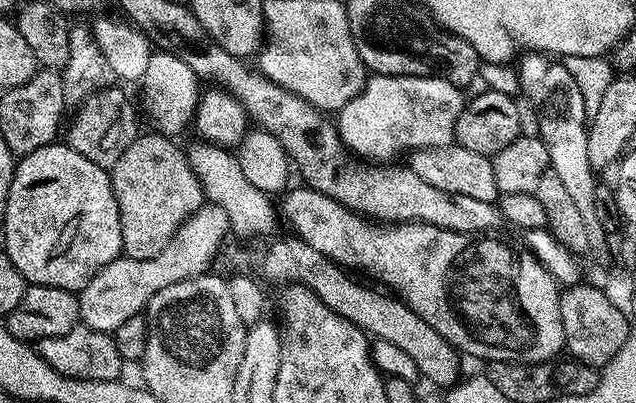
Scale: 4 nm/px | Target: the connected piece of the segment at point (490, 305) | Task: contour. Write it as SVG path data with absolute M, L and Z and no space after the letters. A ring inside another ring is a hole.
M300 184L297 190L289 189L282 199L284 203L279 203L279 213L283 221L285 218L292 225L291 233L295 237L337 264L365 270L400 289L407 306L431 328L436 329L457 351L485 358L484 362L489 364L496 361L549 362L564 350L561 287L528 249L519 245L511 246L506 239L496 238L500 236L492 232L483 236L459 234L425 222L397 222L379 226L360 217L338 200L304 184Z

